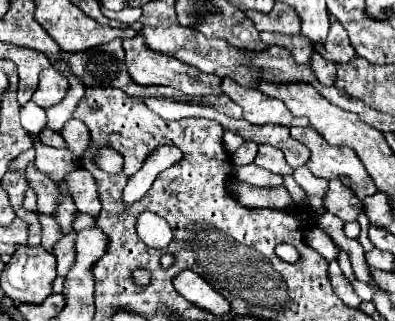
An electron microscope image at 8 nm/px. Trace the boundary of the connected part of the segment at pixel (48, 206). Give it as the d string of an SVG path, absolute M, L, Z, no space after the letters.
M32 165L26 169L26 179L28 179L30 187L38 193L37 211L51 216L56 215L56 205L58 205L58 199L60 199L58 187L48 177L44 181L44 175L38 173Z

